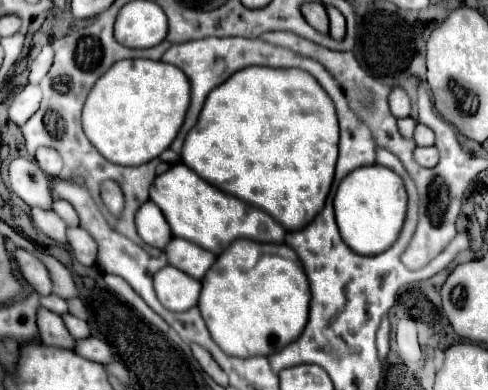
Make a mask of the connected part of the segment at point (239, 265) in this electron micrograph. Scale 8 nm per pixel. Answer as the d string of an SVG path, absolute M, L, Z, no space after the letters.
M234 240L202 278L200 314L212 340L236 358L270 356L294 342L306 326L310 288L294 250L284 244Z

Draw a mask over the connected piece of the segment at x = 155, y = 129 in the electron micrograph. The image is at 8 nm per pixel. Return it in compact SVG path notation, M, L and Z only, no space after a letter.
M122 60L92 86L82 110L82 128L108 162L140 166L160 156L172 144L188 104L190 84L182 70L154 60Z

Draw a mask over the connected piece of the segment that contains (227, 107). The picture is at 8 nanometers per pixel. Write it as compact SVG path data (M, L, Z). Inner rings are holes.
M248 66L232 74L222 86L214 88L200 112L196 126L186 134L182 162L200 178L270 214L288 232L302 230L322 210L334 166L338 158L338 120L328 94L318 82L302 70L282 70L266 66Z

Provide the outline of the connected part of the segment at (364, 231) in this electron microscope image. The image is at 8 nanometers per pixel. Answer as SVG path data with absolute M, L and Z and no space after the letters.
M362 166L350 172L338 186L334 198L336 224L342 240L360 256L376 256L386 252L400 234L406 216L406 190L402 180L384 166Z

